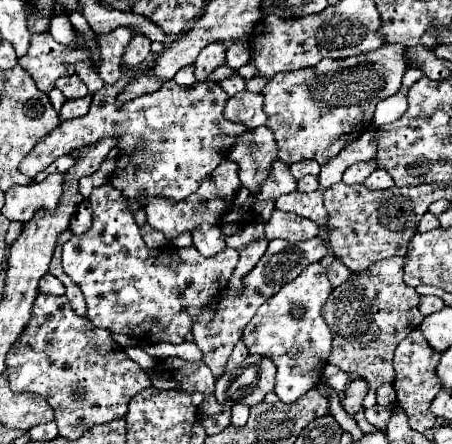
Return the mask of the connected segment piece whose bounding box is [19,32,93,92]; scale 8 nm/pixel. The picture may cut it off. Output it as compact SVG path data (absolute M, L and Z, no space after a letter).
M47 32L31 38L31 48L23 58L19 58L19 64L33 76L39 90L49 92L55 88L55 80L65 74L73 74L73 66L83 58L93 64L87 48L79 50L63 46Z

